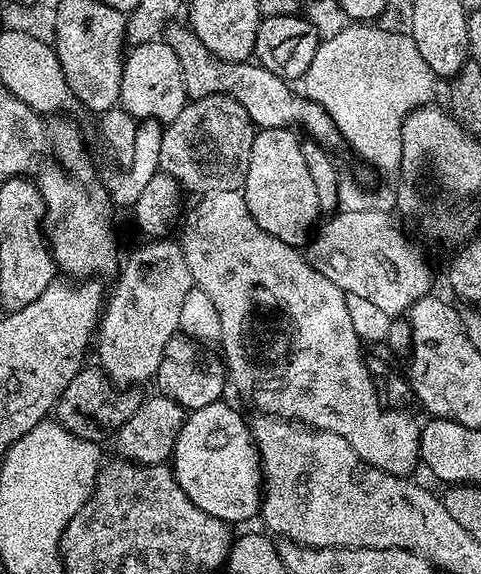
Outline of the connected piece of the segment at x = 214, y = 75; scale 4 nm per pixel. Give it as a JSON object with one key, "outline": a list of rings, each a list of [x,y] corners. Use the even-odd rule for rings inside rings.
{"outline":[[[173,20],[168,23],[163,31],[162,41],[174,48],[174,56],[178,56],[178,64],[182,64],[182,80],[189,99],[210,97],[211,94],[227,94],[249,113],[250,120],[257,128],[278,130],[301,126],[307,137],[325,148],[341,145],[340,130],[317,102],[310,101],[303,93],[296,91],[295,94],[289,83],[283,82],[278,76],[274,76],[274,72],[262,68],[255,61],[230,63],[214,56],[206,48],[206,44],[198,40],[194,31],[181,22]]]}

